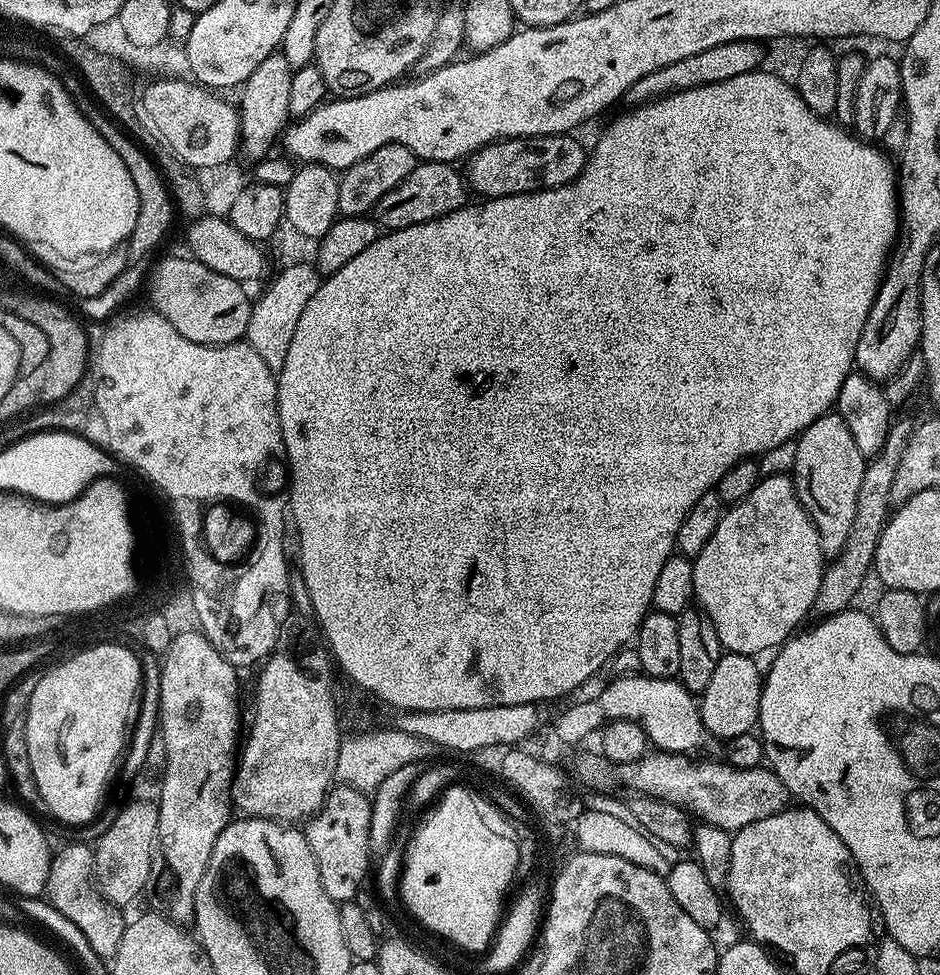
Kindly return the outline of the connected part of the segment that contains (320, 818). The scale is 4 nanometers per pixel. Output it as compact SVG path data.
M336 786L328 793L324 807L307 821L303 834L310 842L310 850L314 854L314 862L318 862L318 874L322 878L322 890L330 894L330 898L337 902L352 902L365 887L364 879L369 879L368 858L370 858L370 820L372 801L367 795L353 788Z

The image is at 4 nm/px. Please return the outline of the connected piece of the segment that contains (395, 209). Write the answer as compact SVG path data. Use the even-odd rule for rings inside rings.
M420 162L412 173L390 194L382 194L374 209L374 219L381 229L391 230L418 226L427 220L437 220L454 210L464 207L470 200L470 188L461 169L448 162Z

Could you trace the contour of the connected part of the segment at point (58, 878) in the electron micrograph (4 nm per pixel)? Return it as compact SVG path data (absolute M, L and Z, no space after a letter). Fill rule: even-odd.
M68 844L52 857L46 899L86 934L86 939L96 954L101 958L112 958L118 950L118 942L122 942L126 916L120 913L123 911L117 905L111 904L100 895L97 885L92 881L93 876L93 849L89 845L87 848L84 844Z

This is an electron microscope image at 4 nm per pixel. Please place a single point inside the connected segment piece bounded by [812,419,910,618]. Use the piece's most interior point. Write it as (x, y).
(845, 574)

